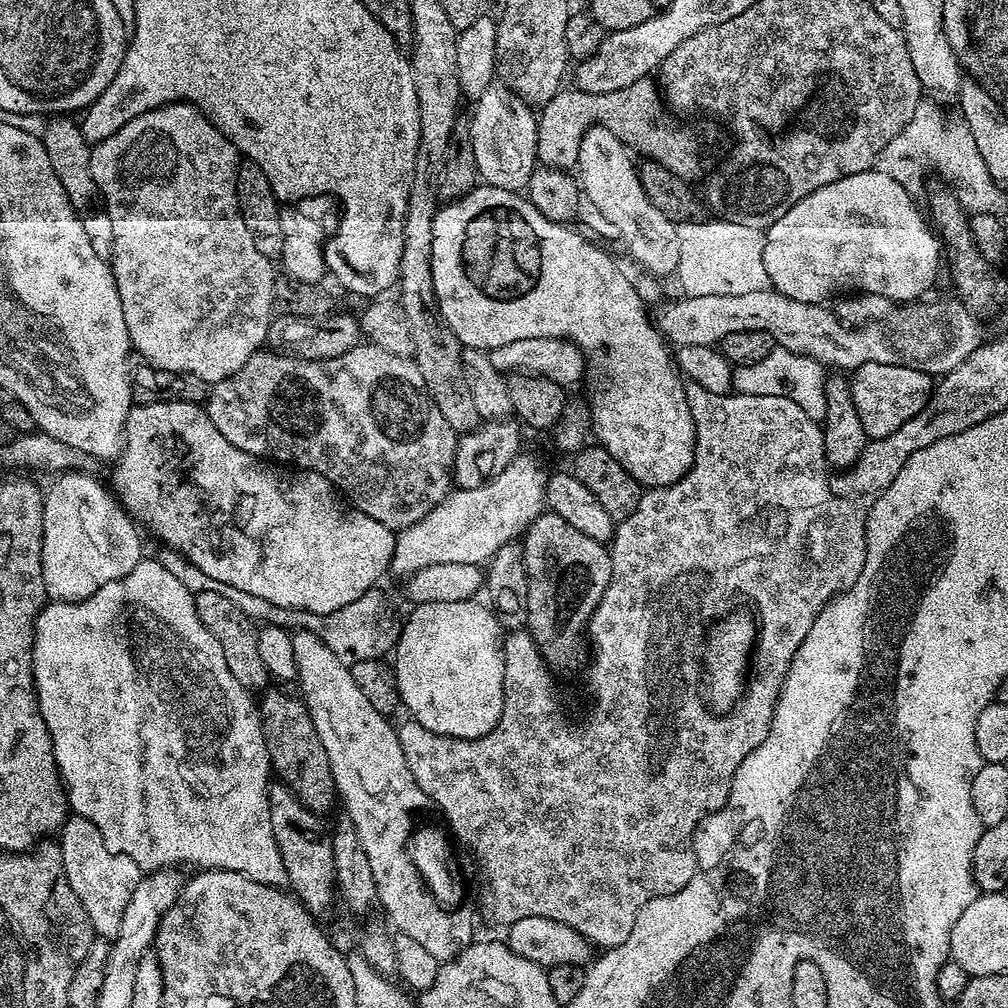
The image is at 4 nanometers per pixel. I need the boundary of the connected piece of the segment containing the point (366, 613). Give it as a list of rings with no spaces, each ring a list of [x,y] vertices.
[[[161,547],[156,559],[159,564],[164,566],[170,574],[182,586],[190,590],[193,594],[205,592],[206,590],[214,590],[216,593],[222,594],[224,598],[234,602],[240,610],[258,624],[276,625],[279,628],[287,628],[289,630],[299,630],[303,632],[314,633],[316,637],[320,637],[326,646],[342,661],[343,665],[352,667],[358,662],[375,659],[376,652],[376,630],[380,616],[384,610],[384,602],[386,600],[381,587],[366,590],[365,594],[354,602],[350,602],[349,606],[344,606],[339,610],[334,610],[330,615],[315,615],[310,611],[294,610],[293,608],[275,606],[272,602],[267,602],[264,598],[254,594],[248,594],[246,591],[235,590],[232,586],[226,586],[225,583],[214,582],[208,575],[202,573],[202,570],[194,566],[192,562],[181,555],[180,552],[172,548]]]

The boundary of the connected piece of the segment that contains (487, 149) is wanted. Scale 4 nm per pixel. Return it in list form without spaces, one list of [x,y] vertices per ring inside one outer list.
[[[499,82],[492,83],[489,89],[482,94],[480,100],[475,101],[473,108],[476,109],[473,110],[472,120],[470,119],[468,124],[468,137],[472,140],[472,149],[480,171],[480,180],[485,184],[492,184],[496,188],[520,192],[527,185],[530,174],[538,166],[536,159],[537,113]]]

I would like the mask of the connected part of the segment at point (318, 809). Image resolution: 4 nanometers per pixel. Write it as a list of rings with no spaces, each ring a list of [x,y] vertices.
[[[265,691],[261,695],[265,696],[258,700],[262,734],[266,738],[272,771],[279,783],[289,788],[311,812],[325,814],[338,804],[334,770],[330,770],[326,746],[322,746],[322,738],[318,738],[318,730],[314,730],[314,722],[303,699],[296,694],[272,691]]]

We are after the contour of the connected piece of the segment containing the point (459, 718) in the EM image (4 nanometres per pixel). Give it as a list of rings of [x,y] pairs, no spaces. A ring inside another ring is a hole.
[[[479,599],[463,600],[462,602],[426,602],[425,604],[417,604],[411,610],[408,621],[404,624],[404,629],[400,632],[400,641],[396,644],[396,664],[394,663],[394,671],[396,674],[396,685],[400,691],[401,705],[406,709],[407,715],[416,723],[426,726],[426,730],[434,730],[434,734],[442,734],[450,738],[462,738],[463,740],[477,740],[486,734],[490,734],[490,730],[494,730],[494,726],[498,726],[498,722],[502,718],[502,710],[504,709],[504,637],[498,618],[492,613],[491,607],[487,603],[479,604]]]

